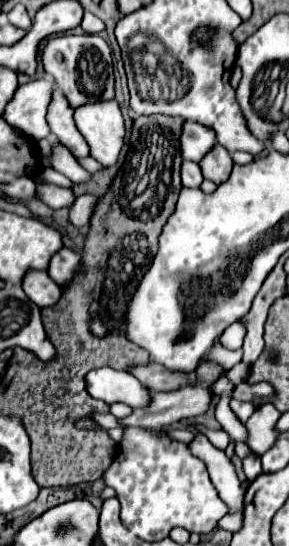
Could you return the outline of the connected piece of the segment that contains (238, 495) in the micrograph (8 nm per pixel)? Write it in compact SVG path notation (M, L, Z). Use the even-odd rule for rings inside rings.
M201 433L195 435L195 440L189 444L189 448L191 448L191 452L193 452L195 456L199 456L199 458L207 464L211 482L213 482L213 486L217 488L221 500L227 504L229 514L243 510L245 490L241 488L241 482L239 482L239 478L237 478L237 474L235 474L235 468L233 468L233 464L227 460L225 452L223 452L223 450L217 450L217 448L207 440L207 437Z

